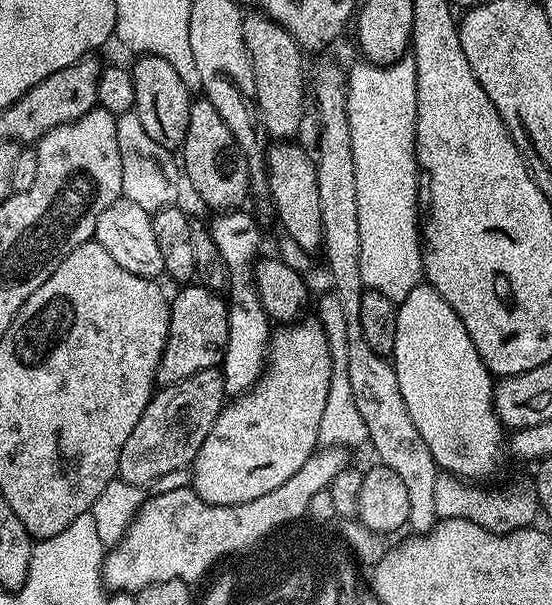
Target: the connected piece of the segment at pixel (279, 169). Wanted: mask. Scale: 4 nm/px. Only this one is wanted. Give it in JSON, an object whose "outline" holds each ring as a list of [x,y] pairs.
{"outline":[[[283,139],[272,144],[267,150],[267,191],[269,201],[275,204],[275,213],[283,224],[282,232],[291,237],[299,247],[310,255],[315,255],[323,247],[323,224],[321,223],[321,195],[317,191],[317,171],[315,170],[315,157],[307,154],[299,145],[291,145],[290,140]]]}

